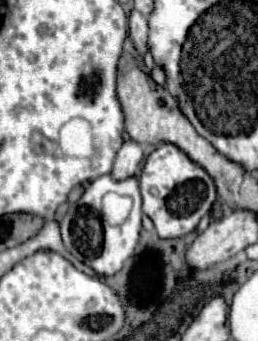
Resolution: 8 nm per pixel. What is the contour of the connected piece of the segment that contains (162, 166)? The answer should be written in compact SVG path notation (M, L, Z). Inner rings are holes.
M160 144L146 158L140 174L140 190L144 212L154 222L160 238L182 238L194 232L200 218L206 216L216 202L216 188L212 178L174 144Z

